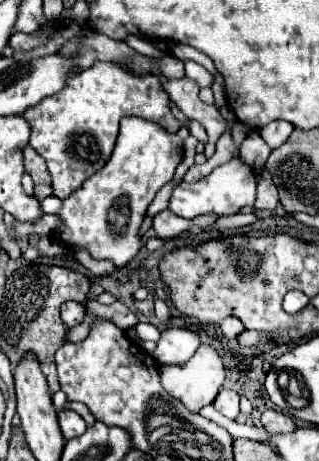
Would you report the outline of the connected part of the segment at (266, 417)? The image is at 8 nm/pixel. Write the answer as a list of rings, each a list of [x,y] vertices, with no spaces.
[[[266,410],[262,414],[262,424],[272,434],[288,434],[288,432],[296,430],[296,424],[292,422],[292,418],[278,410]]]

